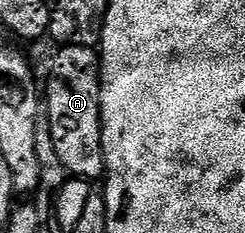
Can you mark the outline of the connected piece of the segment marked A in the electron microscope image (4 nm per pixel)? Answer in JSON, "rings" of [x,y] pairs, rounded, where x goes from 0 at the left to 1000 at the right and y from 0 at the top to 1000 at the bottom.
{"rings":[[[261,197],[233,219],[220,288],[204,300],[204,356],[180,369],[180,472],[212,532],[212,618],[229,618],[229,670],[261,704],[273,751],[355,773],[412,768],[433,742],[433,674],[416,631],[416,322],[408,232],[380,197]]]}

